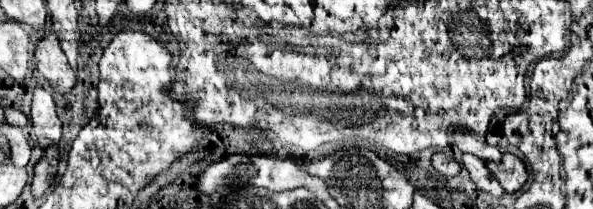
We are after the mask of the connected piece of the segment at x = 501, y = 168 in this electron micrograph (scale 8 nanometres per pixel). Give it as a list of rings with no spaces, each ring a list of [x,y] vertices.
[[[504,153],[502,157],[502,163],[492,163],[488,161],[486,167],[492,171],[492,175],[500,181],[500,185],[504,187],[506,193],[514,193],[518,191],[526,179],[528,179],[528,171],[526,171],[526,165],[522,159],[518,159],[516,155],[512,153]]]

